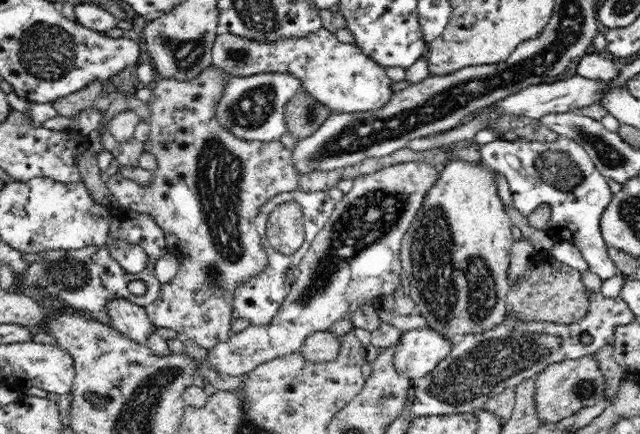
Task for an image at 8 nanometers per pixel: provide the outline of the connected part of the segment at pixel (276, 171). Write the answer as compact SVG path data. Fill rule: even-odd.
M210 65L190 82L160 80L152 89L154 100L148 102L151 110L150 133L144 144L144 152L154 155L158 163L156 170L152 170L150 186L140 186L120 174L106 177L105 180L118 206L147 214L165 234L173 234L177 238L177 276L170 283L161 284L156 301L144 308L152 325L174 330L180 337L188 338L208 351L232 336L234 294L239 285L250 277L260 275L268 264L266 251L255 225L260 207L277 194L296 190L299 180L298 171L292 161L292 151L286 149L282 142L238 138L222 127L220 121L214 117L216 104L220 102L224 94L222 90L229 78L222 69Z

